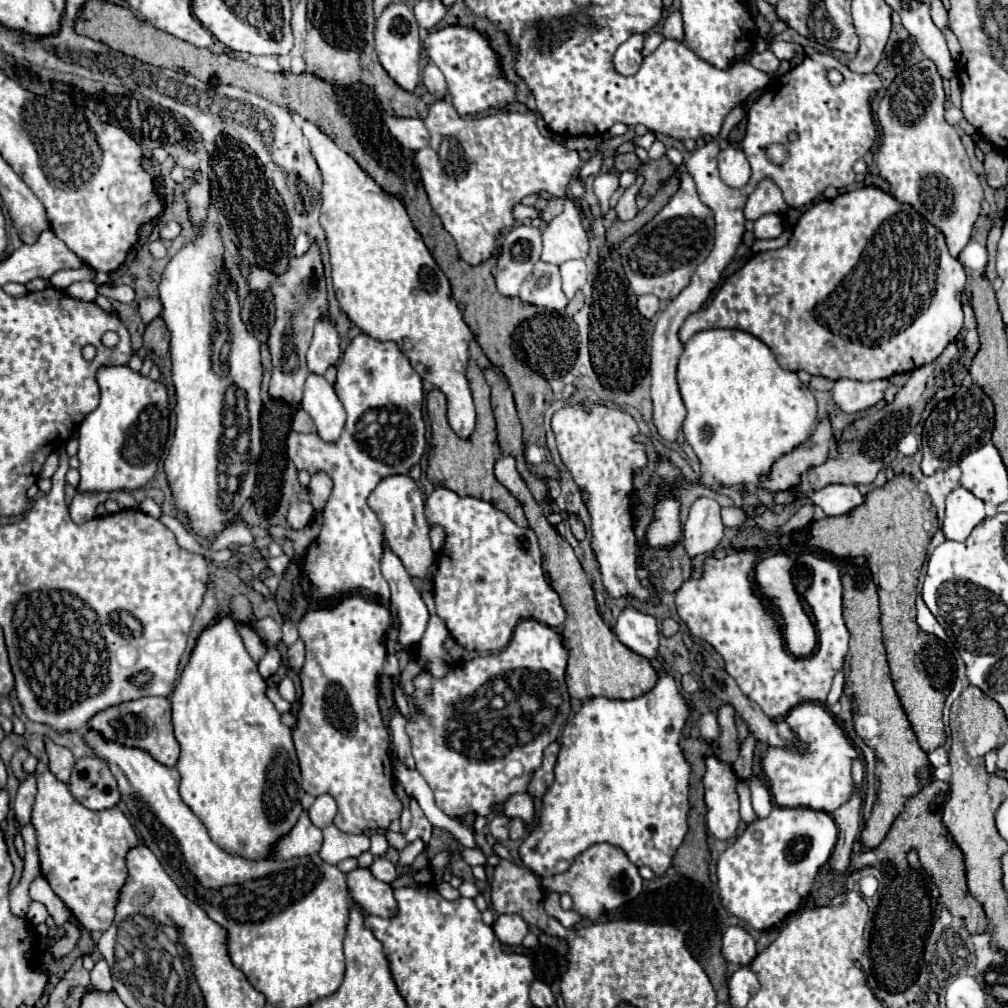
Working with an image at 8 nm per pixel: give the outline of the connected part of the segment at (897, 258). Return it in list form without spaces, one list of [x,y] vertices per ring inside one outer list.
[[[863,187],[837,199],[823,199],[807,209],[799,217],[789,245],[753,255],[737,273],[725,279],[709,307],[685,319],[679,341],[685,345],[691,335],[705,329],[739,329],[761,339],[787,371],[803,369],[809,375],[823,375],[833,381],[843,377],[857,381],[889,379],[895,373],[907,373],[935,361],[957,337],[963,325],[959,299],[963,287],[965,271],[959,259],[949,257],[945,237],[911,205],[899,203],[877,187]]]

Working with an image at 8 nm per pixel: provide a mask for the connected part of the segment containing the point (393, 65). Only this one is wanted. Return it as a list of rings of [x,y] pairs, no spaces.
[[[391,3],[383,11],[375,27],[375,51],[377,51],[379,63],[399,87],[403,87],[405,91],[413,91],[417,87],[421,41],[419,41],[419,25],[407,3]]]

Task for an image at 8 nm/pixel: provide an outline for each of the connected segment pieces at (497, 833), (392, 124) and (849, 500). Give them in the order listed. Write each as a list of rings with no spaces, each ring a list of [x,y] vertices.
[[[505,815],[493,817],[489,823],[489,831],[495,839],[501,839],[501,841],[507,839],[509,837],[509,817],[505,817]]]
[[[385,117],[385,125],[389,133],[409,151],[419,151],[429,143],[429,131],[421,119],[405,119],[405,117]]]
[[[827,485],[817,493],[811,493],[809,499],[825,511],[827,517],[837,517],[853,511],[863,503],[863,495],[855,485]]]

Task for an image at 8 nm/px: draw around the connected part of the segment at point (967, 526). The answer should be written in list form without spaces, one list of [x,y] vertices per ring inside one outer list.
[[[959,487],[949,493],[941,531],[951,541],[965,541],[969,533],[985,519],[985,505],[967,489]]]

